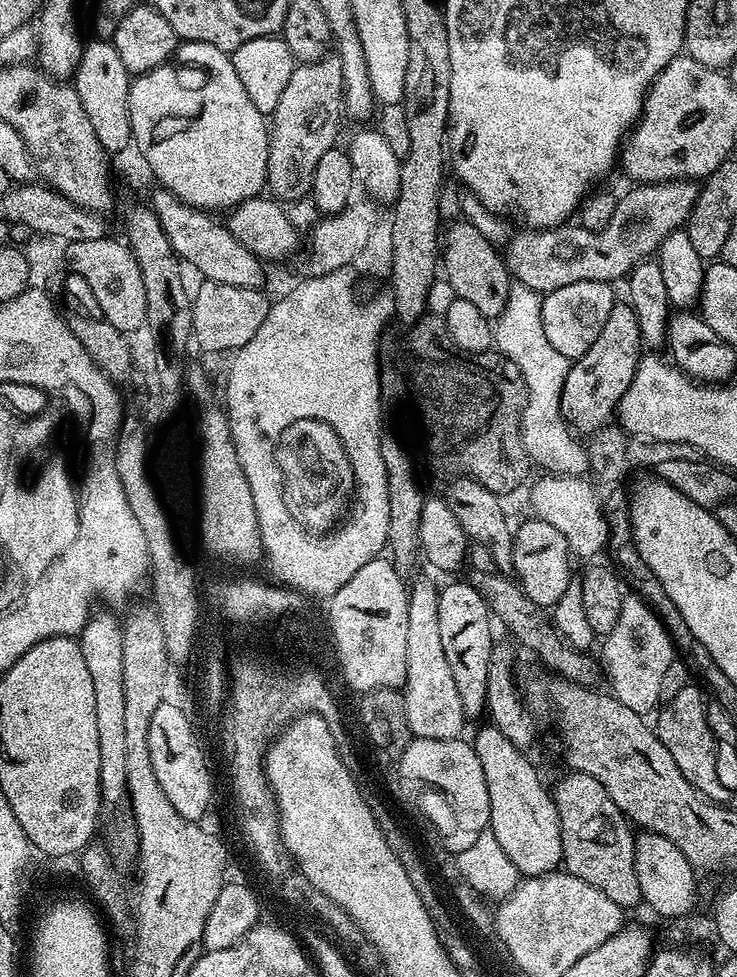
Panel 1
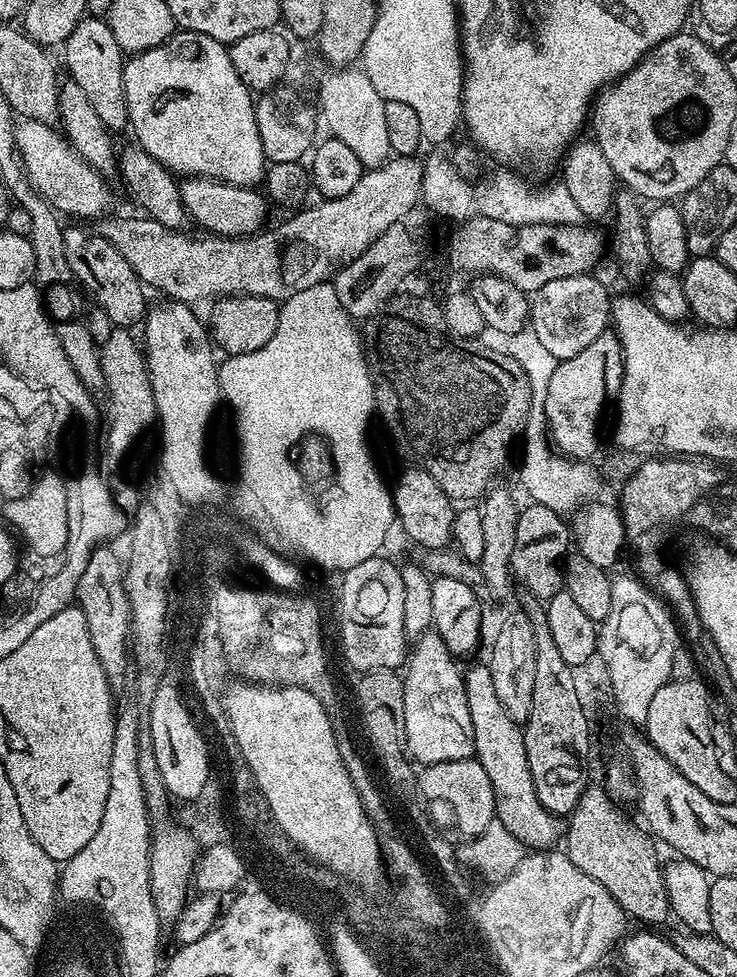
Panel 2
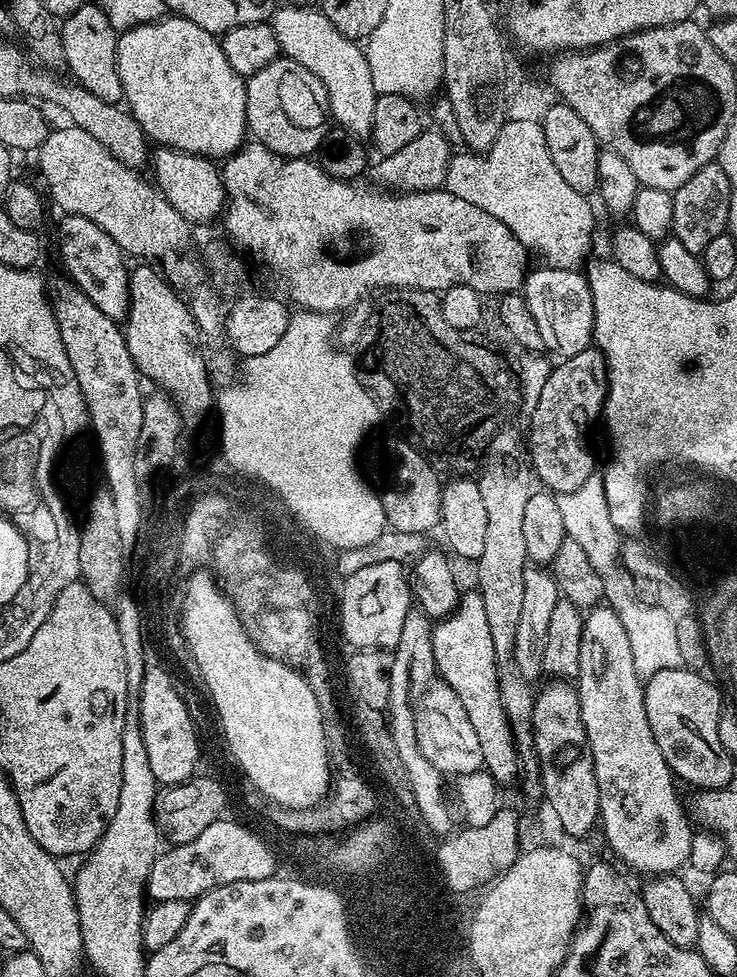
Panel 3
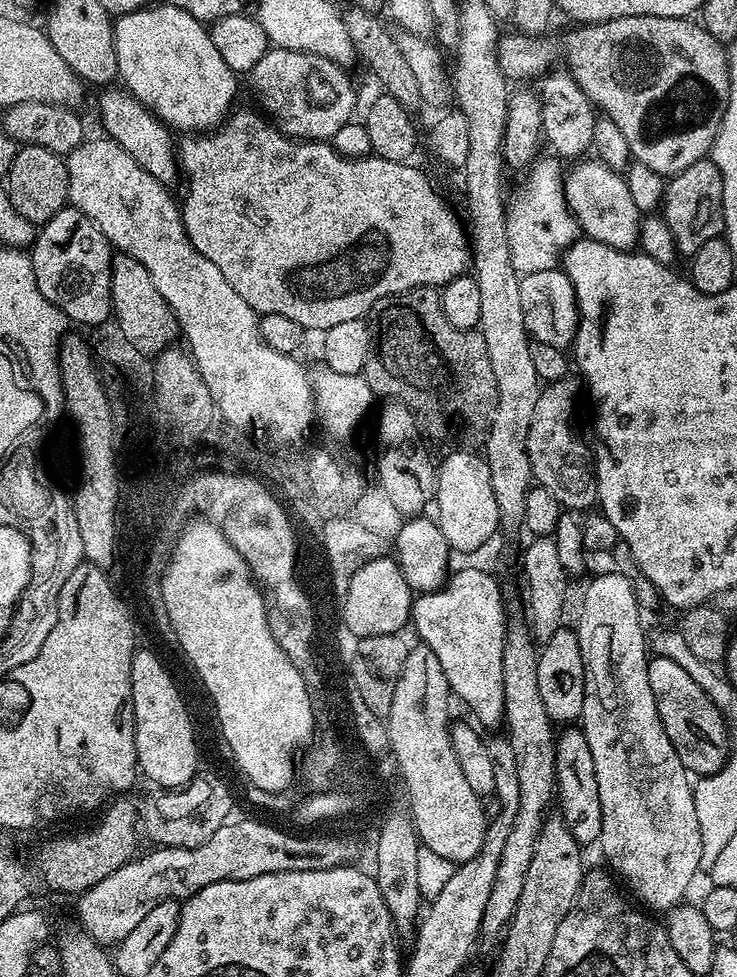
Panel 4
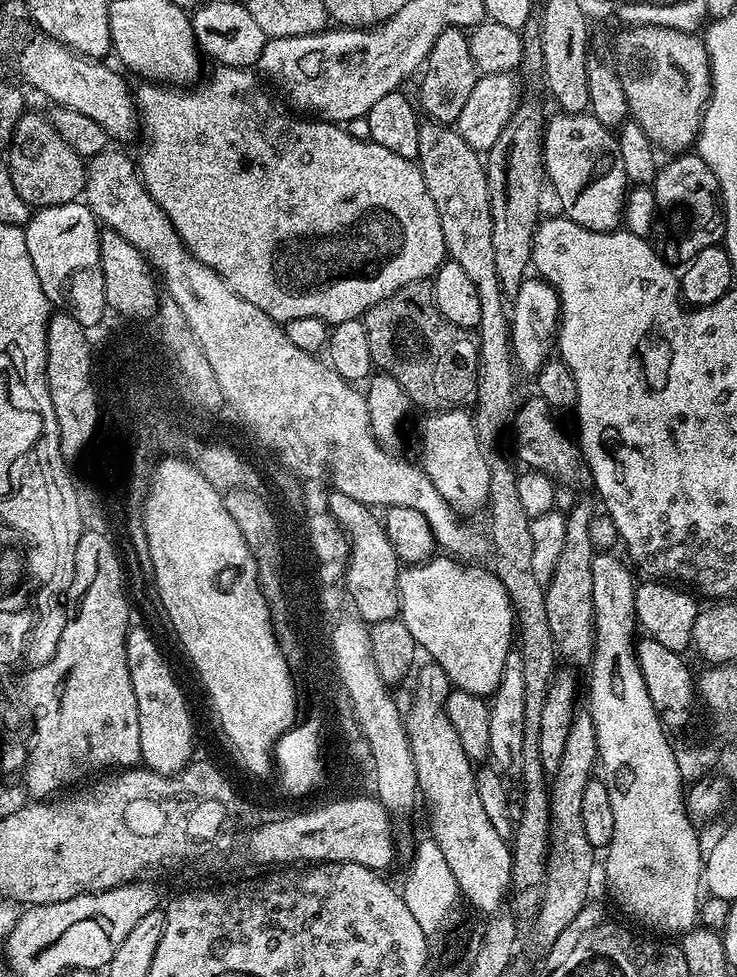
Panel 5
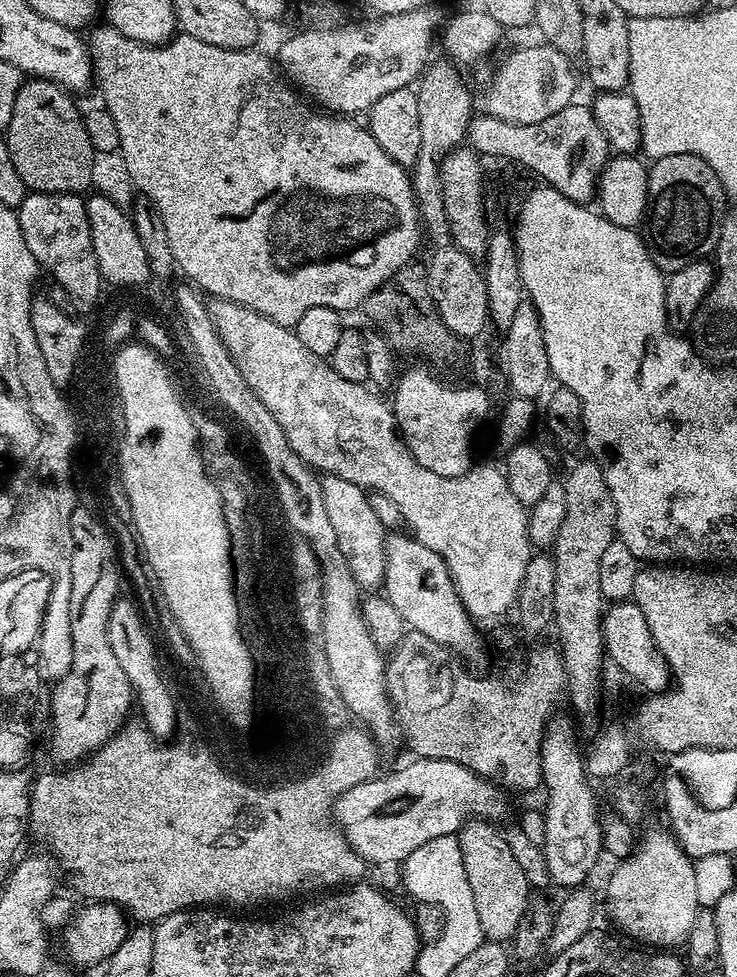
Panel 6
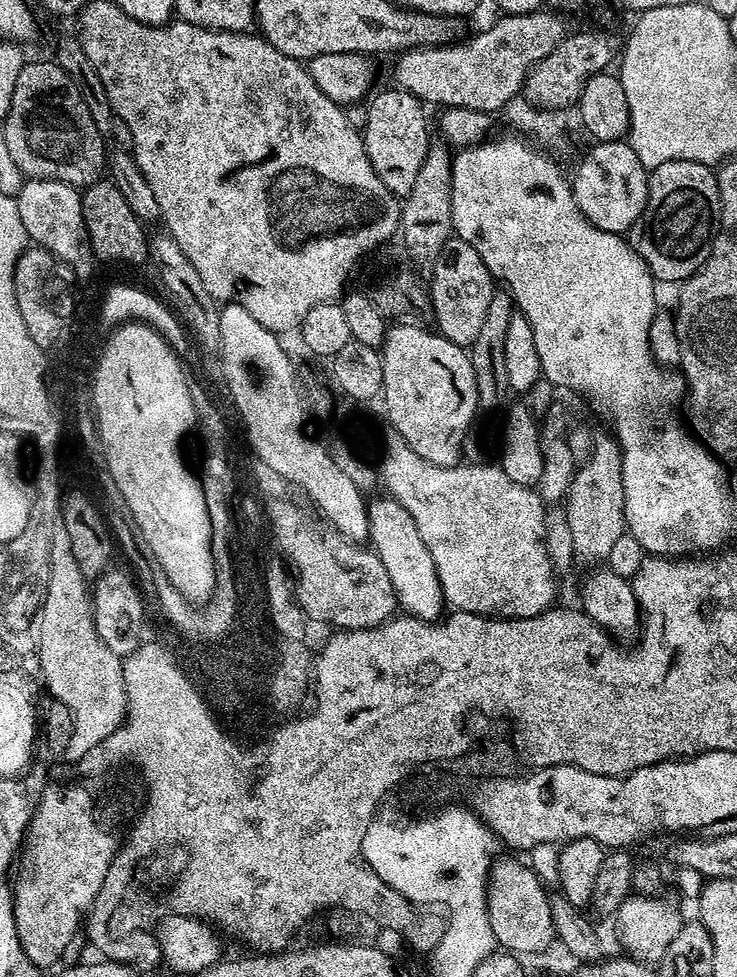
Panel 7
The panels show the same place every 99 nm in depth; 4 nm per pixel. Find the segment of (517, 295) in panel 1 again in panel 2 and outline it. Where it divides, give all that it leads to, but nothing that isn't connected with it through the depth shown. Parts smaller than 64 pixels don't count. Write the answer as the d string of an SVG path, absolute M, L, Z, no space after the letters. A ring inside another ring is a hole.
M530 330L516 333L507 337L507 355L514 358L522 370L526 370L526 378L530 382L532 391L532 405L528 420L524 424L522 445L524 444L524 457L520 460L520 480L528 491L528 500L534 504L550 506L550 510L561 514L575 513L581 506L587 505L592 496L600 488L600 476L596 473L595 463L587 460L569 460L554 447L546 422L546 388L550 386L550 378L554 375L557 360L546 346L542 346L538 334Z

